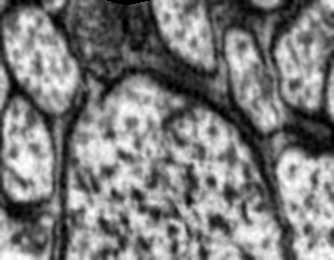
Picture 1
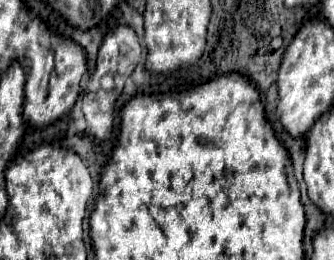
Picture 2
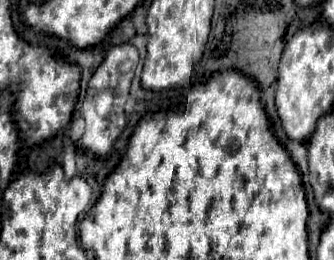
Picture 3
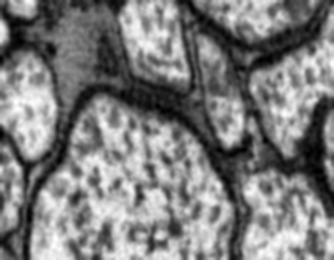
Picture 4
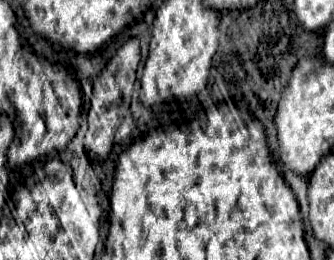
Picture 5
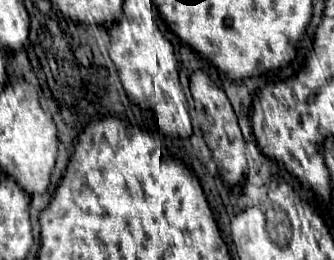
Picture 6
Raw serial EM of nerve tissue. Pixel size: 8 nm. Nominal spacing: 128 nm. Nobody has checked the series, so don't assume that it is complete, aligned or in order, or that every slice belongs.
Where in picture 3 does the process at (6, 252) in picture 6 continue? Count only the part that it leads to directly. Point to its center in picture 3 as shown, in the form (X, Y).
(333, 174)

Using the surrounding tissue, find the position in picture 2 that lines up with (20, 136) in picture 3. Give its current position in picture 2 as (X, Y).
(21, 126)

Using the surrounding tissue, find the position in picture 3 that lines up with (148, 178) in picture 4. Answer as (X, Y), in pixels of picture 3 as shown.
(186, 168)

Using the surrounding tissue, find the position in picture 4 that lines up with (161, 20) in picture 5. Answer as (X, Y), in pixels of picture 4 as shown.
(172, 20)

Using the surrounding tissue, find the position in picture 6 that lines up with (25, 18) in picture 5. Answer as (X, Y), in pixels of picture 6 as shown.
(300, 30)

